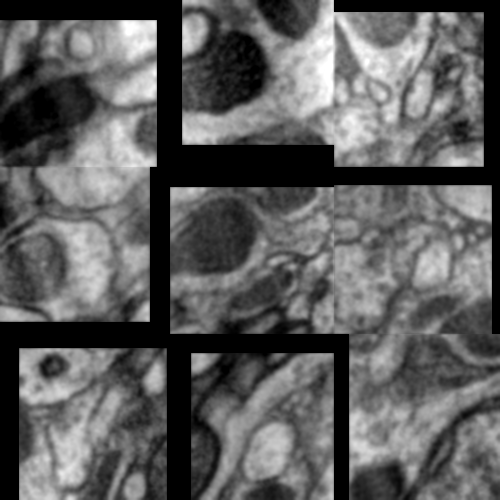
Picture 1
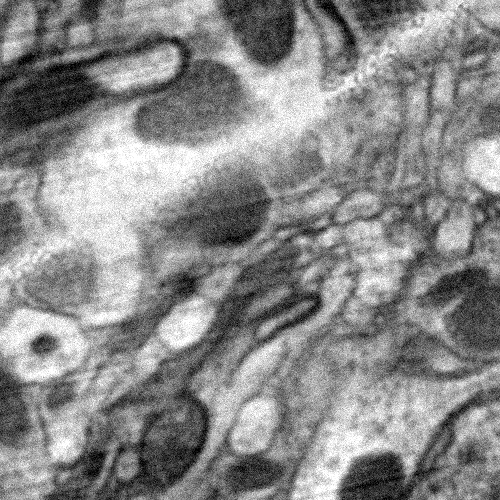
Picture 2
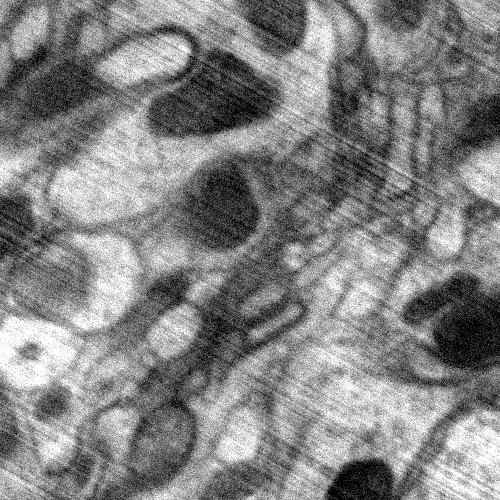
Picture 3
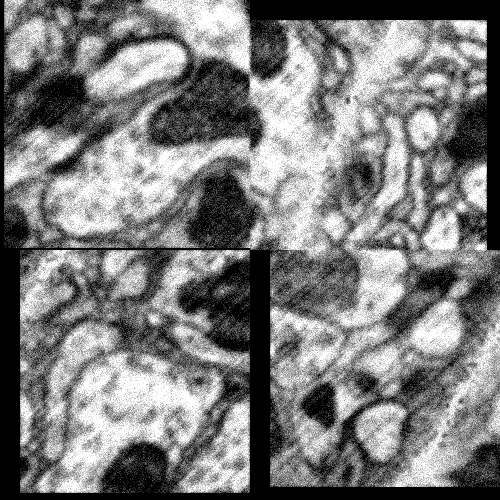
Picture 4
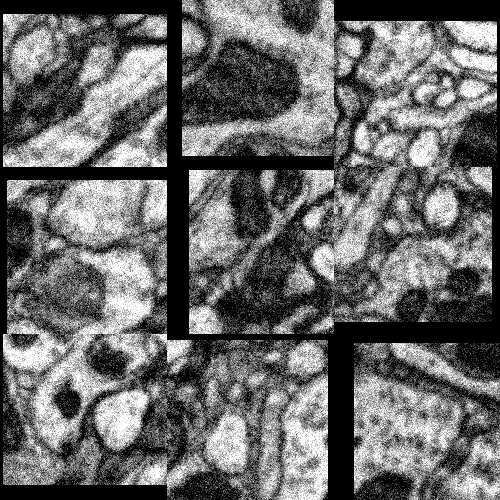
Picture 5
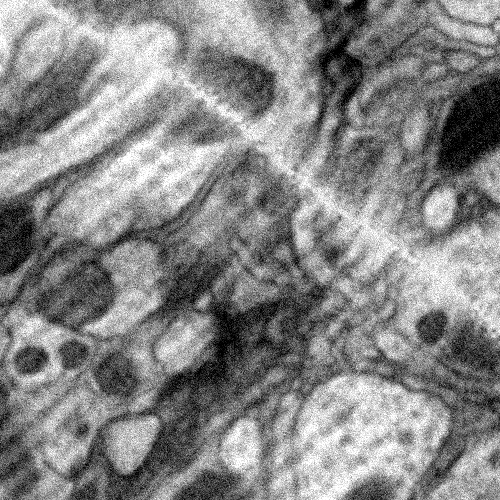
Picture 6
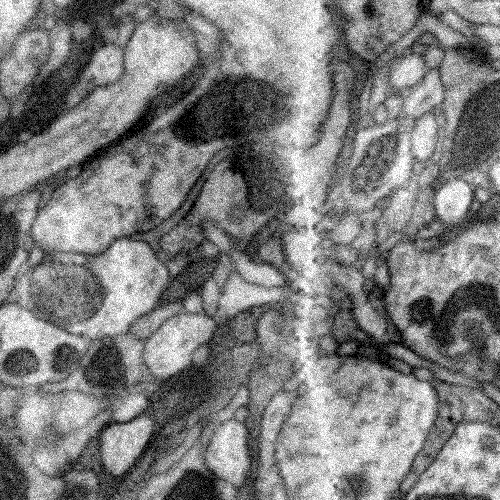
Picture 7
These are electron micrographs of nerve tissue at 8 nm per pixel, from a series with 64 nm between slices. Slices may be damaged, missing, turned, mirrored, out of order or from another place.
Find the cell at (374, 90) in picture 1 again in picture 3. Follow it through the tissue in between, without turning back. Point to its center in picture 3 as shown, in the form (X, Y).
(396, 86)

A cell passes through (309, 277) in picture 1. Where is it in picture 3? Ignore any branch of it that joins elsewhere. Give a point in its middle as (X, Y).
(322, 244)

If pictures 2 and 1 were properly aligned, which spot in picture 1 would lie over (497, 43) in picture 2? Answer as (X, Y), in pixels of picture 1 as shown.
(470, 62)

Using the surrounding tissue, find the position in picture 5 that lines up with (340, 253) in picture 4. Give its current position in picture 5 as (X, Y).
(83, 269)

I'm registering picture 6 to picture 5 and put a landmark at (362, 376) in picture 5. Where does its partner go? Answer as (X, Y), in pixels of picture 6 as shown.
(353, 375)

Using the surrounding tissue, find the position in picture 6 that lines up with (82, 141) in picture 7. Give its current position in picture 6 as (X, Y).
(93, 140)

